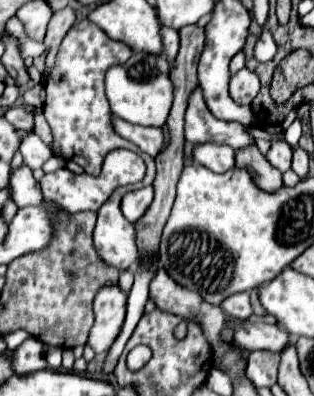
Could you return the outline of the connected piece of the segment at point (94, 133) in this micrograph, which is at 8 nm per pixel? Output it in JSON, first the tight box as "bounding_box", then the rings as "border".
{"bounding_box":[44,20,140,176],"border":[[[82,20],[76,28],[72,28],[62,40],[56,62],[48,70],[48,80],[44,84],[46,100],[44,100],[44,118],[52,130],[52,152],[64,160],[74,160],[84,168],[86,174],[98,176],[102,168],[102,160],[106,152],[114,148],[134,150],[138,154],[140,148],[114,132],[112,112],[108,108],[104,96],[104,74],[108,68],[124,64],[130,58],[130,50],[126,44],[118,44],[110,40],[94,22]]]}

